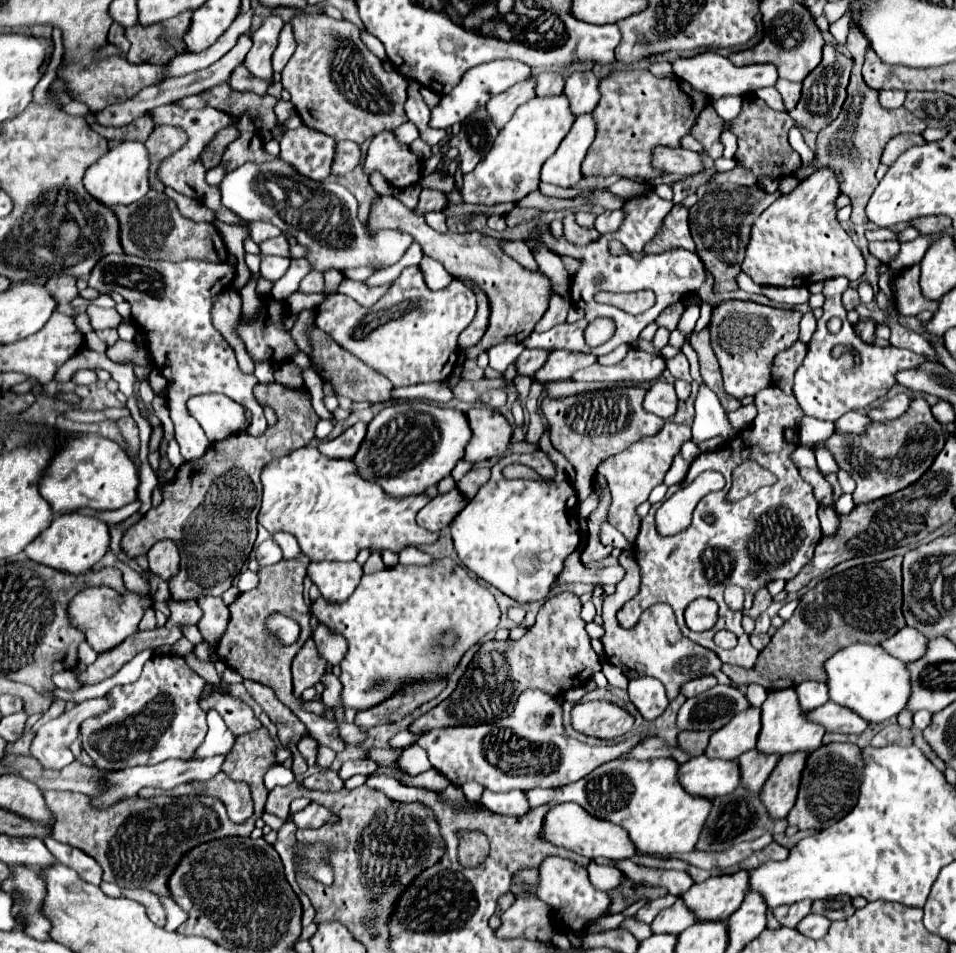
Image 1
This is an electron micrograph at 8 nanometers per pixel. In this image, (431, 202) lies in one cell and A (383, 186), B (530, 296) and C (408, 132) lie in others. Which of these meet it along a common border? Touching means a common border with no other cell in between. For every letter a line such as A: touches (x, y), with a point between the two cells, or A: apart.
A: apart
B: touches (416, 213)
C: apart

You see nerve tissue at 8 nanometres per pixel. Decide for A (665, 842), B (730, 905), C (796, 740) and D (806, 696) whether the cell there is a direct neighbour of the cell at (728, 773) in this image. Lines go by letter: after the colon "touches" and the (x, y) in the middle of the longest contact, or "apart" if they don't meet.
A: touches (688, 791)
B: apart
C: apart
D: apart

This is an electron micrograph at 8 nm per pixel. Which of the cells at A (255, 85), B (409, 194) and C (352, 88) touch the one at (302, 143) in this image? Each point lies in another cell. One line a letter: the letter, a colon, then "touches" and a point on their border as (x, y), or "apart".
A: apart
B: apart
C: touches (319, 131)

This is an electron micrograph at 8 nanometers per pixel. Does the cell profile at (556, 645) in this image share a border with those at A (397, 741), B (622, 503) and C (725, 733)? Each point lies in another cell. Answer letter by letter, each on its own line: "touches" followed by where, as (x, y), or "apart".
A: touches (413, 733)
B: apart
C: apart

